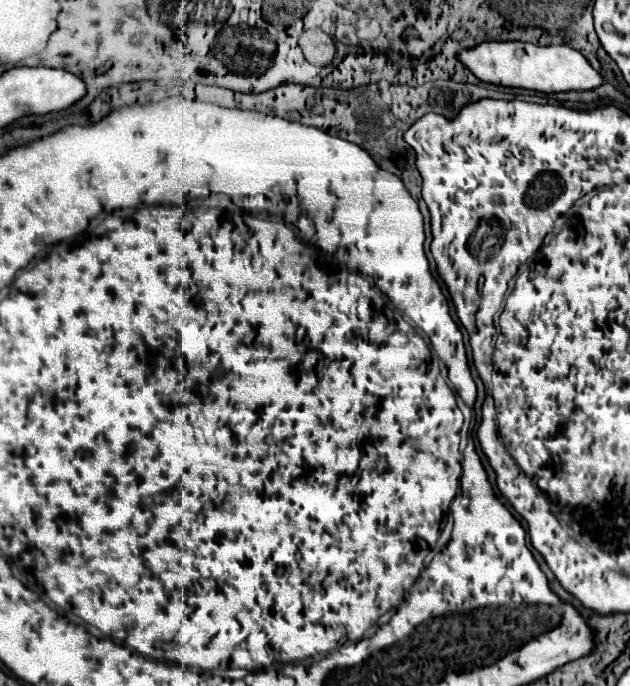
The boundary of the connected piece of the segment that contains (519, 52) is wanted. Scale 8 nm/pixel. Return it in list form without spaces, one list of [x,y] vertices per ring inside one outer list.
[[[484,41],[472,49],[464,49],[456,55],[456,59],[468,67],[480,81],[506,85],[506,87],[522,87],[534,91],[582,91],[594,89],[602,85],[602,77],[592,69],[592,65],[572,47],[540,47],[524,41]]]

